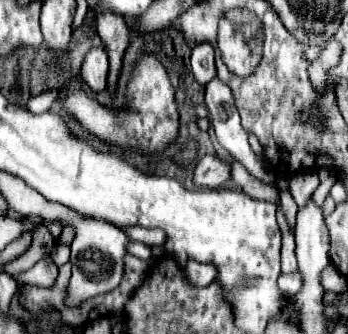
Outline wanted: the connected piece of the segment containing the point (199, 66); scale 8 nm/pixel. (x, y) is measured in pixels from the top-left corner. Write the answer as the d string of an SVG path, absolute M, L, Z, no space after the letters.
M202 42L192 48L192 72L194 72L194 78L198 80L198 84L202 84L202 86L206 86L216 76L212 44Z

